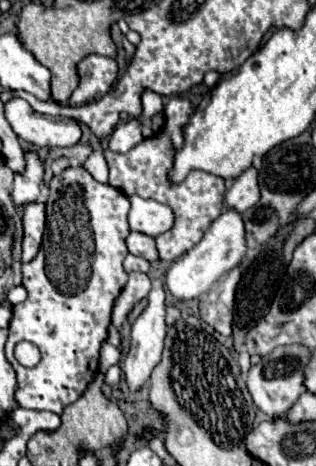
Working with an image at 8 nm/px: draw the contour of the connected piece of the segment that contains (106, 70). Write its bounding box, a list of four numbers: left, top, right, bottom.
[68,55,118,105]

